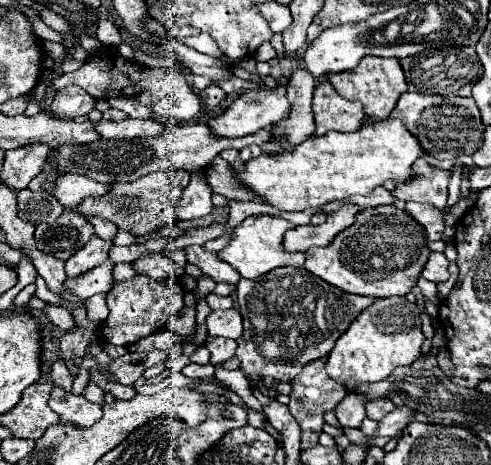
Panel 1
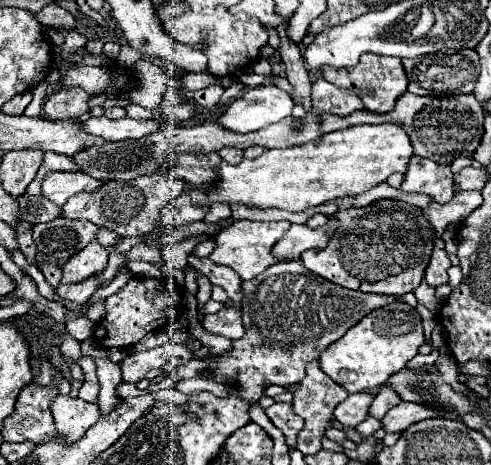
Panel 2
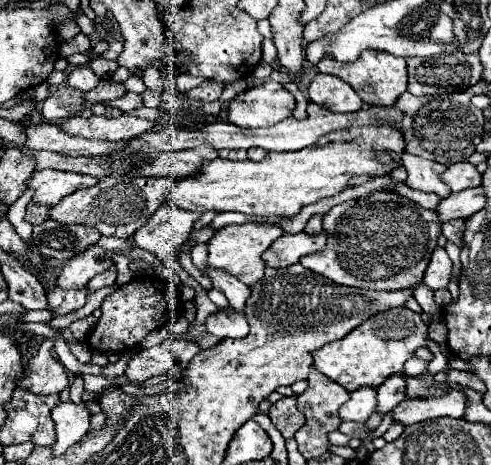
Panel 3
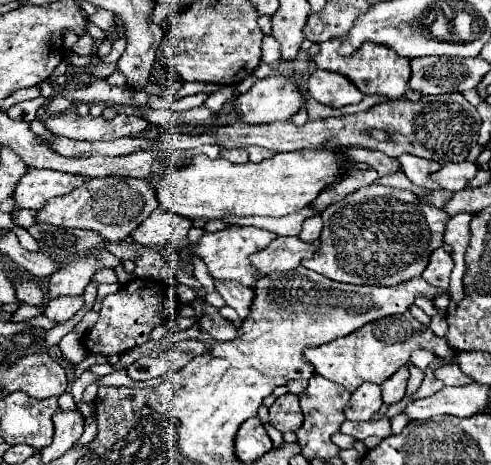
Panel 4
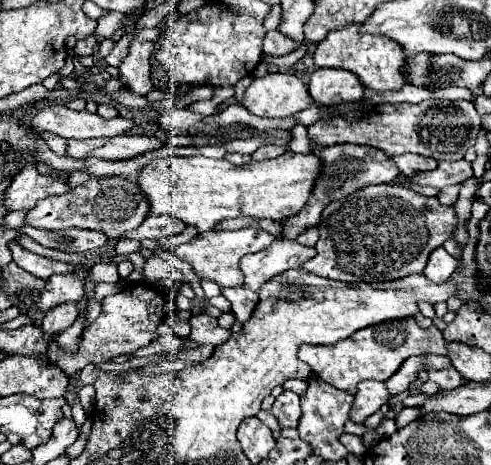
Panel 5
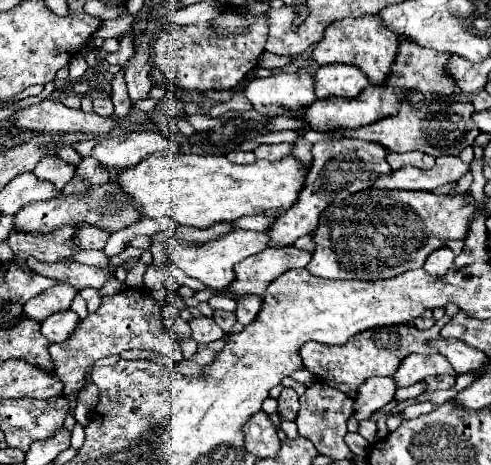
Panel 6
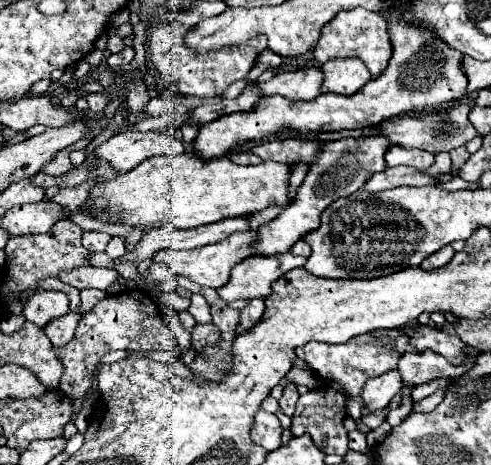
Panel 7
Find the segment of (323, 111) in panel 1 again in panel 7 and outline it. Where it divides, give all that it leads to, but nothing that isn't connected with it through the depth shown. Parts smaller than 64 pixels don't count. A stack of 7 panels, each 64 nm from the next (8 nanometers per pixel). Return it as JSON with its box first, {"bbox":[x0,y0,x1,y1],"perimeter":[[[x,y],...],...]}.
{"bbox":[322,56,372,94],"perimeter":[[[356,56],[348,58],[334,58],[322,64],[324,70],[324,88],[322,92],[336,92],[336,94],[356,94],[372,74],[364,68],[364,62],[356,60]]]}

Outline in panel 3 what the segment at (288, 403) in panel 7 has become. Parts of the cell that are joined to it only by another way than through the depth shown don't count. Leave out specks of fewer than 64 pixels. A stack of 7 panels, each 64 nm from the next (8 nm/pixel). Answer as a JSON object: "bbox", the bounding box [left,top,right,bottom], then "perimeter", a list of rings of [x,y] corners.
{"bbox":[268,396,304,438],"perimeter":[[[284,396],[274,402],[268,416],[284,438],[292,438],[294,432],[304,424],[304,414],[296,408],[296,396]]]}

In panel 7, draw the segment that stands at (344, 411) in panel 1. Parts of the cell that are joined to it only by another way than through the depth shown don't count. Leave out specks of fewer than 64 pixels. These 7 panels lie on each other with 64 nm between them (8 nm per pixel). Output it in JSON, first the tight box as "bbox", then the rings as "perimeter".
{"bbox":[360,370,402,412],"perimeter":[[[392,370],[392,372],[386,372],[384,376],[368,380],[368,384],[364,386],[364,392],[360,396],[362,396],[364,406],[368,406],[370,412],[376,412],[376,410],[386,408],[390,404],[390,400],[400,392],[400,388],[402,388],[400,372]]]}

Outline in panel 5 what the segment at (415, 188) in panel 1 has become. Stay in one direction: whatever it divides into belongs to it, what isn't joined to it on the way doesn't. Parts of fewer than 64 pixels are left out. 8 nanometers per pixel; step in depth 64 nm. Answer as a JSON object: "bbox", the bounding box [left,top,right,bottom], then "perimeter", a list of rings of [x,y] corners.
{"bbox":[392,154,436,176],"perimeter":[[[402,154],[392,158],[400,170],[400,174],[404,176],[412,176],[418,170],[434,170],[436,168],[436,160],[428,160],[426,156],[416,156],[416,154]]]}

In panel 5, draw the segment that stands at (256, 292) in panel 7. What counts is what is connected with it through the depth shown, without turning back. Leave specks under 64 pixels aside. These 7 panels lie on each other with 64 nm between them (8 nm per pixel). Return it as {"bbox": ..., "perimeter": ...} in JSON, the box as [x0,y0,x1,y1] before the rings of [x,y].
{"bbox":[240,238,314,292],"perimeter":[[[276,238],[266,250],[248,254],[240,260],[240,270],[244,274],[242,286],[258,292],[264,282],[290,268],[302,268],[314,254],[314,248],[300,246],[296,240]]]}

